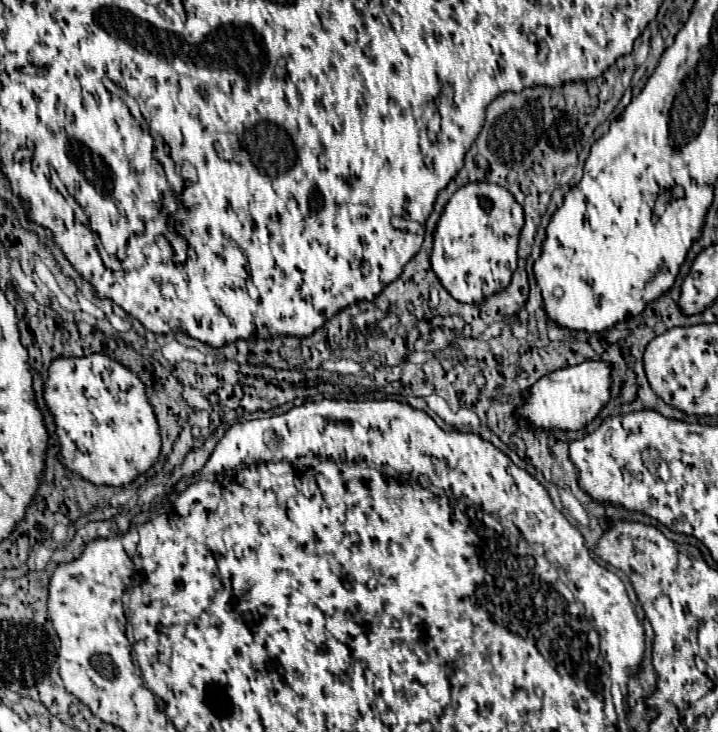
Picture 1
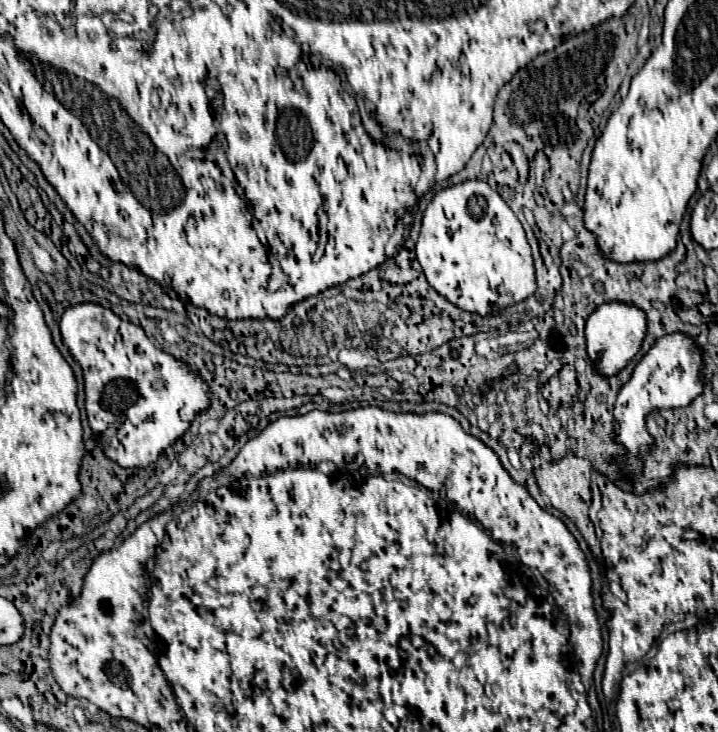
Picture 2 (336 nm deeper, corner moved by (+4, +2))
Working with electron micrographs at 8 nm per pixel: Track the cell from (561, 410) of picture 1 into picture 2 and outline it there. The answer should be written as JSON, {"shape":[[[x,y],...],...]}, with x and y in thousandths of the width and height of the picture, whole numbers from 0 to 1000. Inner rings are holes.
{"shape":[[[843,413],[834,415],[823,432],[818,434],[815,459],[818,459],[818,481],[826,495],[831,495],[831,508],[840,514],[854,514],[873,500],[873,495],[890,481],[893,467],[901,456],[901,429],[873,413]]]}

